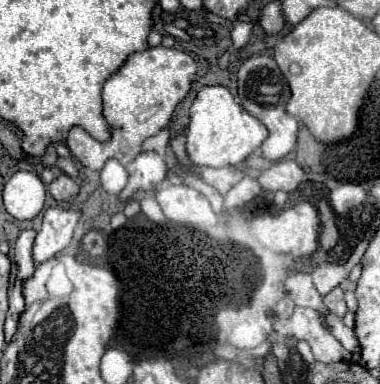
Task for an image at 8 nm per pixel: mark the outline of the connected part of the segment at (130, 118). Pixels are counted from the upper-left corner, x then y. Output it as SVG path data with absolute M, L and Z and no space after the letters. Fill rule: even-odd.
M155 46L131 54L125 64L105 80L101 92L103 116L109 124L111 138L107 142L99 142L83 128L73 126L67 136L69 150L91 170L101 170L109 158L117 158L123 166L127 166L141 152L143 140L159 134L169 124L175 106L189 94L195 72L195 60L187 52L175 48Z

